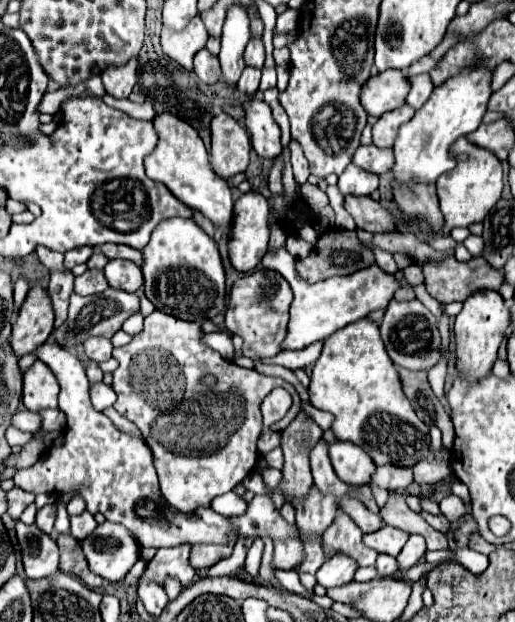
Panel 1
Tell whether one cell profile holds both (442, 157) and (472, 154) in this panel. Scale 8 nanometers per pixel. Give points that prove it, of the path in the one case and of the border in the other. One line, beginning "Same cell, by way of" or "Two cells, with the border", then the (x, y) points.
Two cells, with the border (436, 184), (438, 178), (443, 176), (443, 173), (452, 171), (458, 165), (461, 155), (452, 152), (452, 146), (459, 137), (467, 136)

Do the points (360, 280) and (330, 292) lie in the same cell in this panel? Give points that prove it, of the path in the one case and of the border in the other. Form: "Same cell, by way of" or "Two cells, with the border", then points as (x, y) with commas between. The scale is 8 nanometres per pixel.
Same cell, by way of (345, 287)

